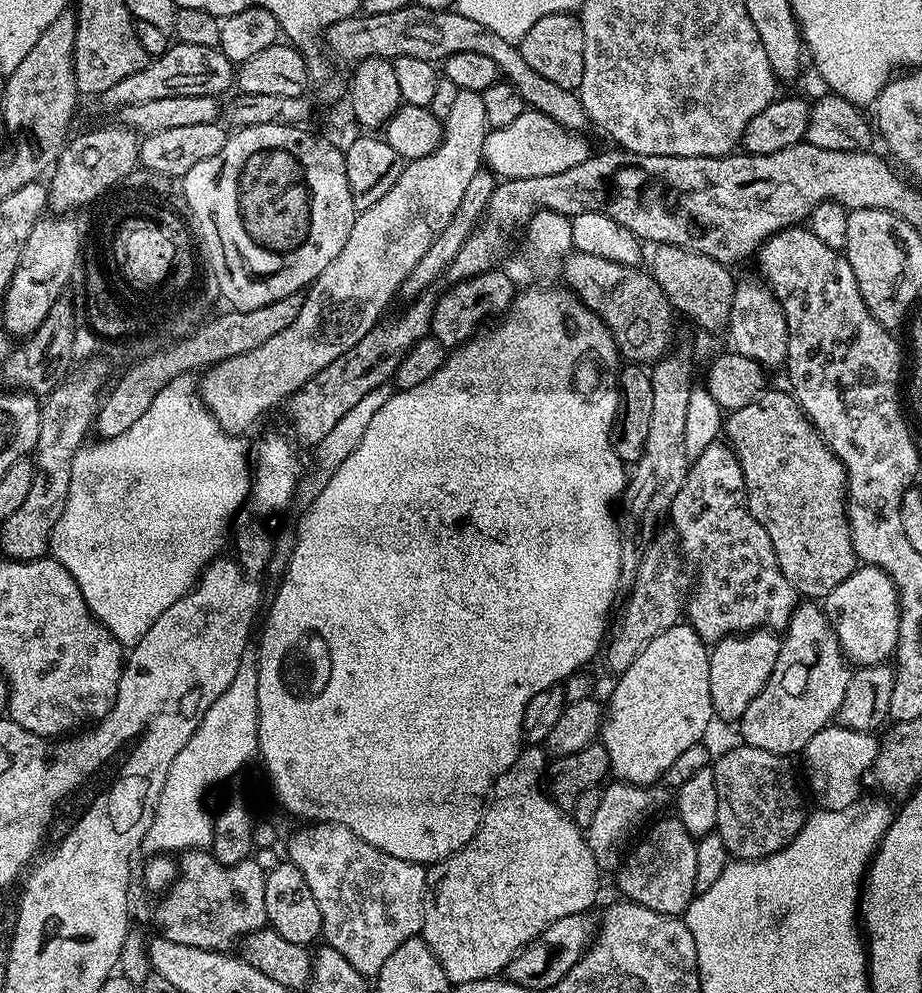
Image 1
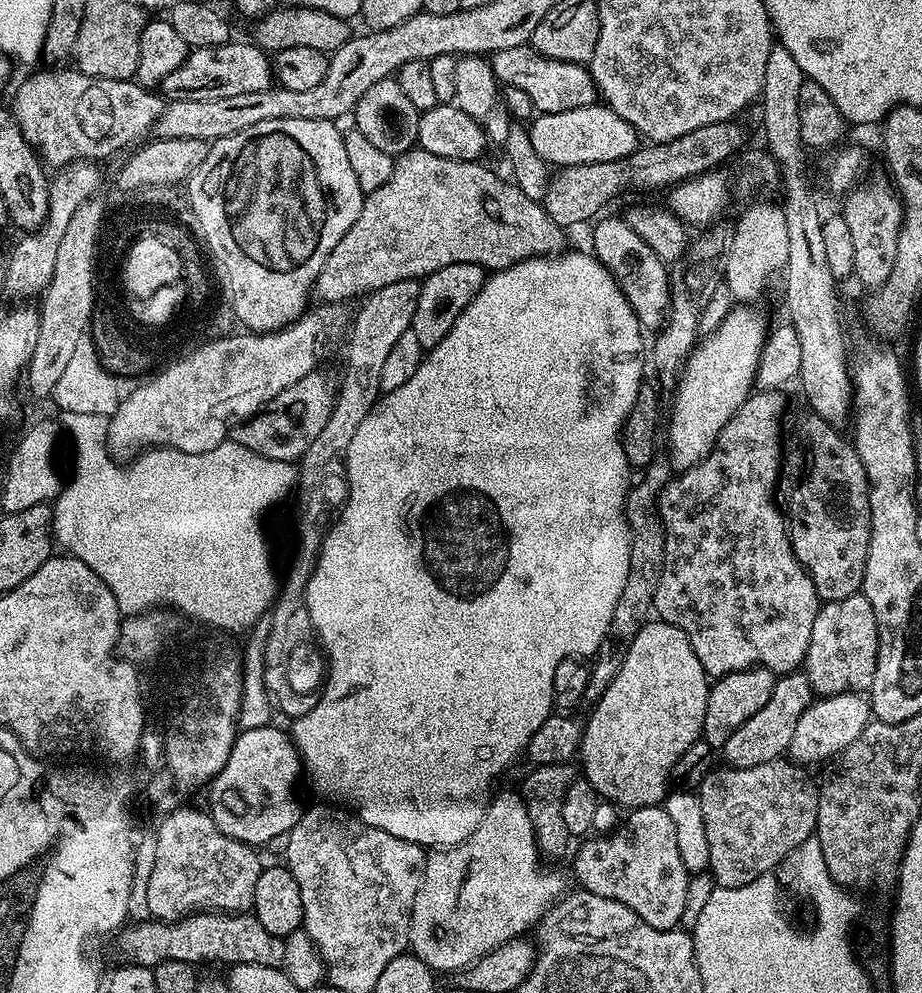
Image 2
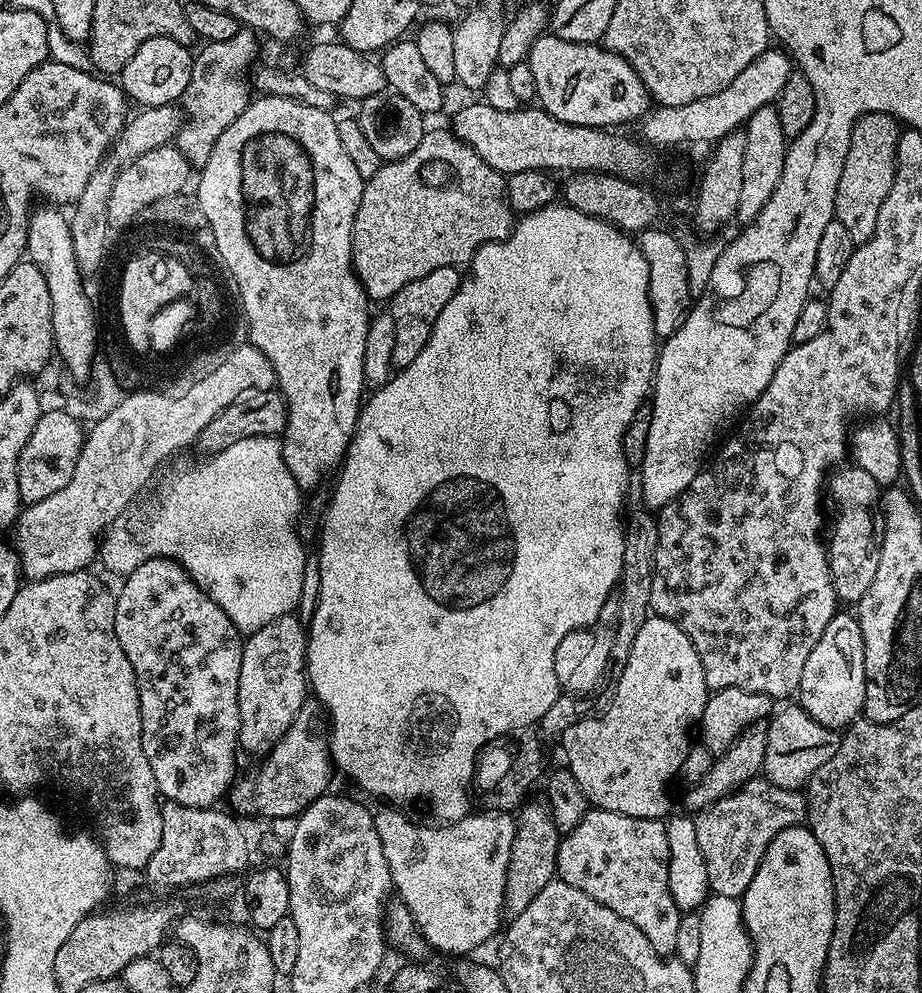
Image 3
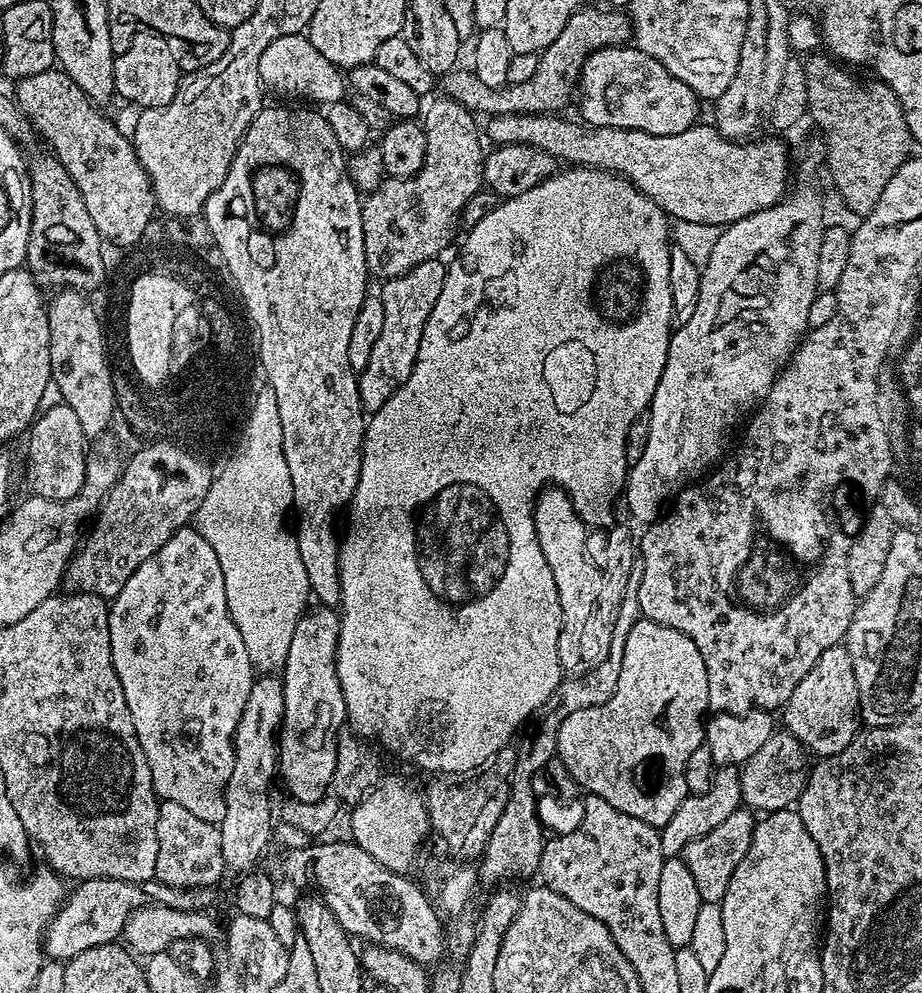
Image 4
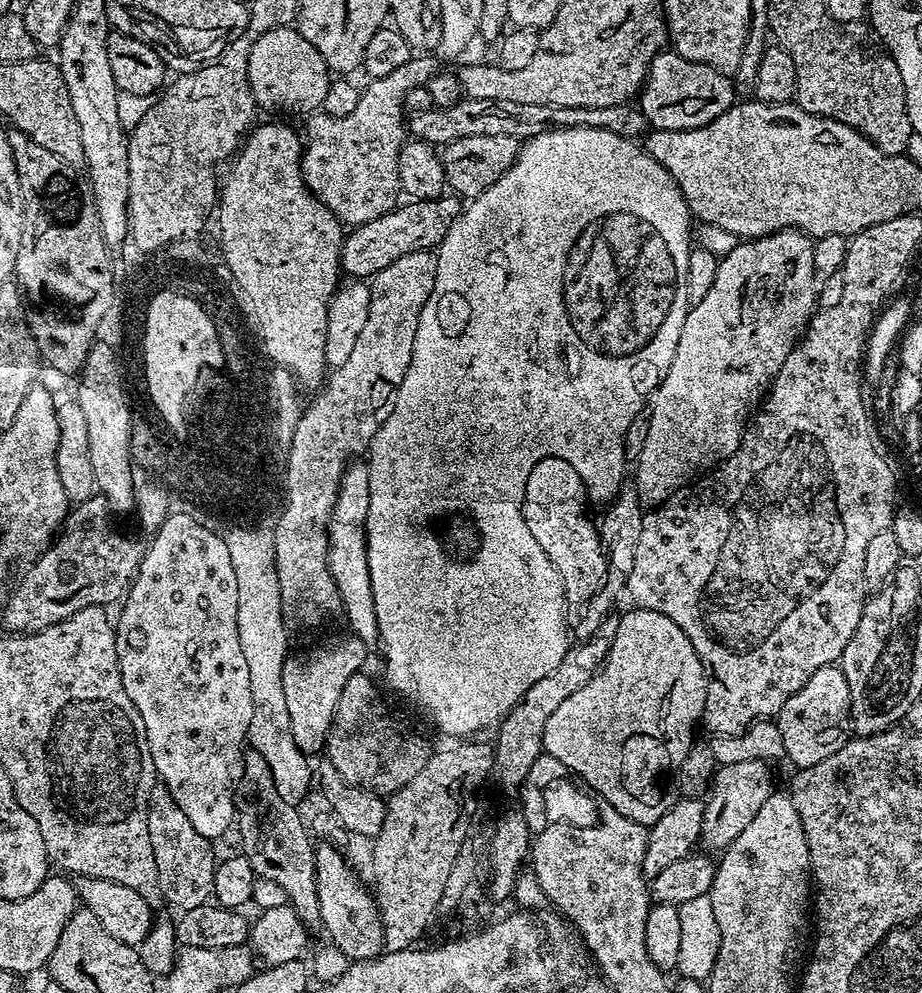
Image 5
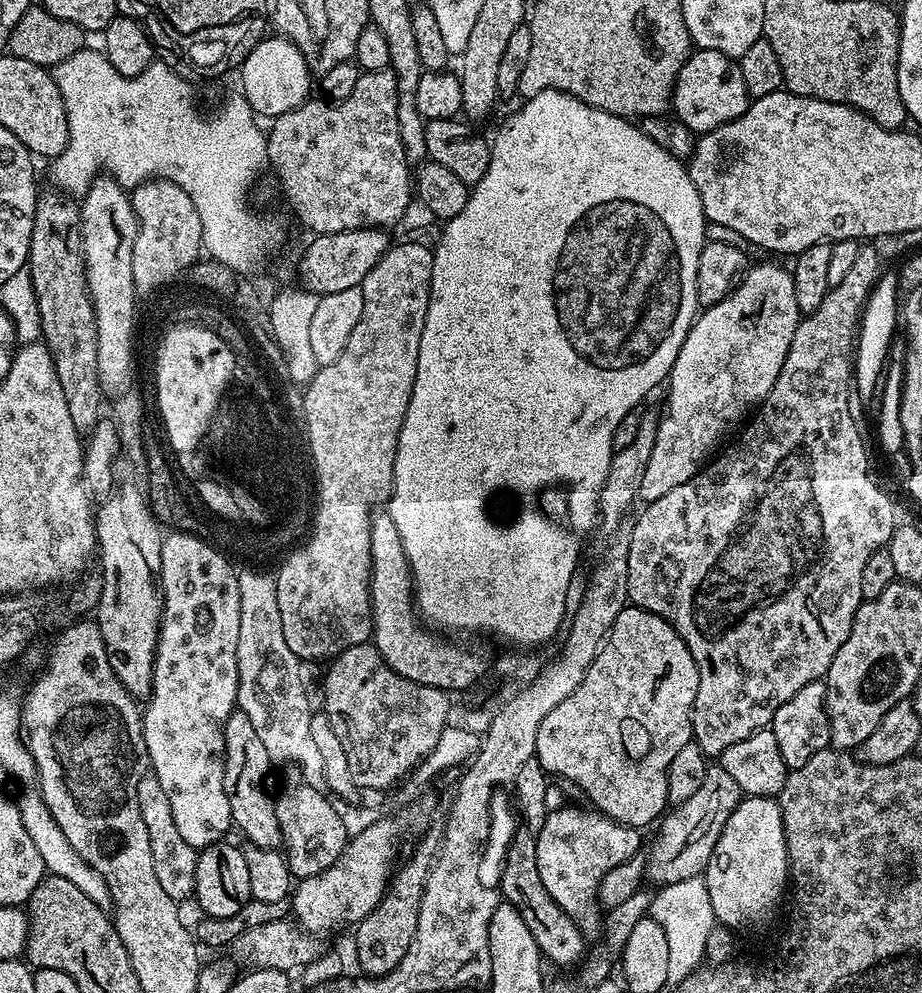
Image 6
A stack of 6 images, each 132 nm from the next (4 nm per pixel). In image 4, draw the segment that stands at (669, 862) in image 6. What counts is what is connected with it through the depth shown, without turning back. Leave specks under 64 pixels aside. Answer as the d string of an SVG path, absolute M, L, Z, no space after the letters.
M777 730L740 768L741 801L753 813L767 814L783 808L792 808L808 781L810 756L803 746L787 730Z

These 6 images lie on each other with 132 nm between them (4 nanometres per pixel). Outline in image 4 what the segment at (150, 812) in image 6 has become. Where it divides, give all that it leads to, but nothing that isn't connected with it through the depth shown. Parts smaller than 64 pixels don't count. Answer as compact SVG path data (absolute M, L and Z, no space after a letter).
M160 800L159 806L156 879L175 888L206 888L225 878L219 827L202 822L186 806L178 806L178 802Z

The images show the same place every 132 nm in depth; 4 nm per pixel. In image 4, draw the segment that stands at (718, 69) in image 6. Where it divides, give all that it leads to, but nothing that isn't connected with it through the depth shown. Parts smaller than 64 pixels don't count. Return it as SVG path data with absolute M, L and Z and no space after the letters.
M605 46L588 55L588 61L580 72L578 85L578 104L585 125L601 128L629 128L642 130L646 134L665 136L666 134L682 134L682 130L690 130L692 125L701 119L702 101L696 92L686 86L686 82L678 82L658 58L650 58L642 49L635 46Z

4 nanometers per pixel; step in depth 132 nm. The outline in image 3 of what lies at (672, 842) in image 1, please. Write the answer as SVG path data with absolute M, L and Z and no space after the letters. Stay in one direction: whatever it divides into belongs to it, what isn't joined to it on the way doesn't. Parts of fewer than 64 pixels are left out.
M592 808L574 830L563 833L556 874L570 886L582 890L582 894L590 894L594 902L602 902L602 906L626 918L626 922L634 922L656 953L668 958L678 946L678 922L682 913L674 898L670 898L670 850L664 825L663 819L634 818Z

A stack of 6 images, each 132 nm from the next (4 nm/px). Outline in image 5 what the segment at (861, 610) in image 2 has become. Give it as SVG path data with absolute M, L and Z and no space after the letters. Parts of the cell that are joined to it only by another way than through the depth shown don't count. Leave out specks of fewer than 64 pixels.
M829 666L810 674L810 682L806 682L806 686L802 686L802 690L798 690L774 718L787 763L802 769L814 766L814 762L822 762L822 758L830 758L830 754L837 752L845 742L851 715L850 688L846 686L843 670Z

